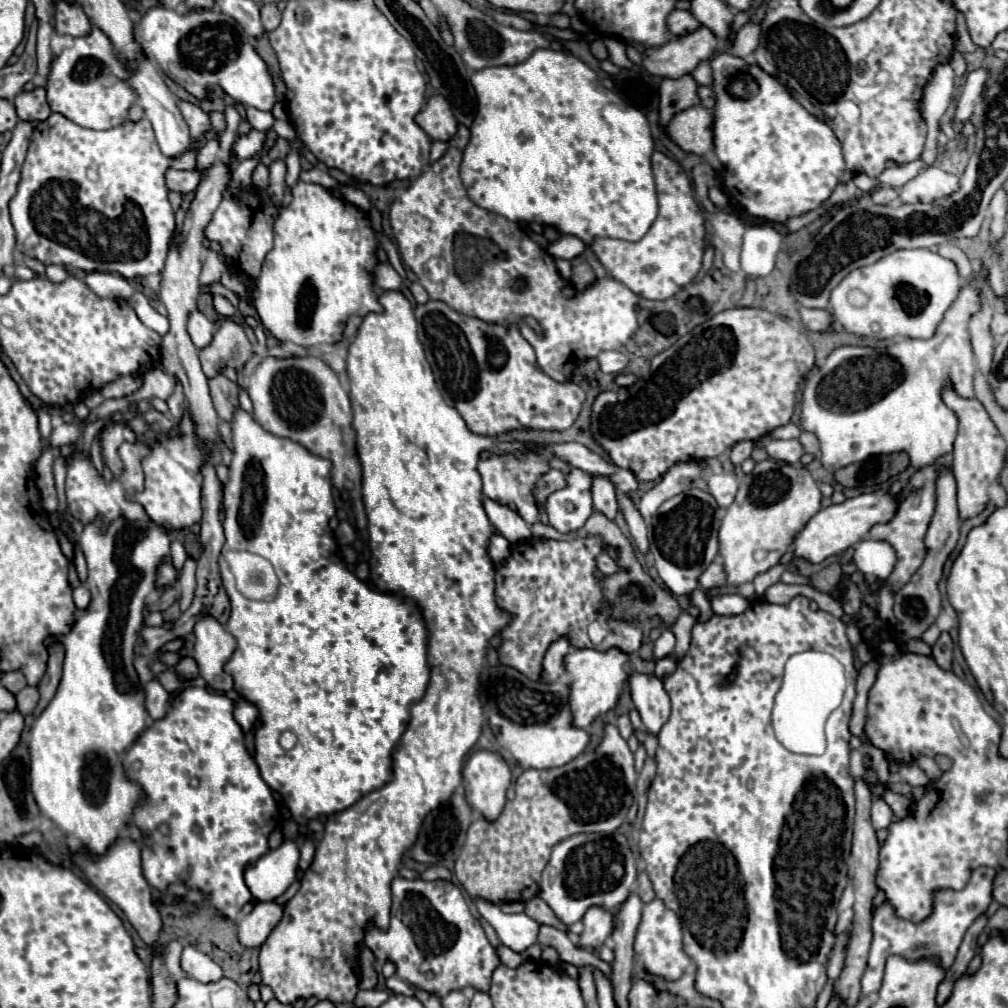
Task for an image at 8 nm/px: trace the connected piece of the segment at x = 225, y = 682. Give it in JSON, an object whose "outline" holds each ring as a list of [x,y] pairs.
{"outline":[[[204,617],[194,627],[194,659],[200,667],[200,675],[216,691],[232,691],[234,681],[224,671],[224,665],[236,649],[236,639],[212,617]]]}

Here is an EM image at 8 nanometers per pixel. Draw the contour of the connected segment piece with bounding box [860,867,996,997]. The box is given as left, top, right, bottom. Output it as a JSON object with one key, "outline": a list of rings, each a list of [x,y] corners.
{"outline":[[[978,867],[974,869],[968,885],[962,891],[938,891],[936,893],[936,901],[934,901],[934,911],[932,915],[922,921],[922,923],[910,923],[906,919],[900,919],[894,915],[894,909],[884,901],[872,919],[872,947],[870,947],[870,955],[868,955],[868,965],[866,971],[862,975],[862,997],[868,997],[872,993],[876,993],[880,989],[882,977],[884,977],[884,967],[886,967],[886,959],[890,955],[902,955],[906,959],[922,959],[922,957],[938,957],[942,967],[950,969],[958,947],[962,943],[962,937],[966,933],[966,929],[974,923],[974,919],[978,915],[982,915],[990,903],[992,903],[992,879],[994,879],[994,869],[990,867]]]}

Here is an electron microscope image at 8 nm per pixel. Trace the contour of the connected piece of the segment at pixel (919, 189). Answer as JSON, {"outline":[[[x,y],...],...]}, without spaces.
{"outline":[[[930,167],[926,171],[920,171],[914,179],[910,179],[902,191],[900,201],[902,203],[928,203],[940,197],[946,197],[950,193],[956,193],[960,189],[960,177],[946,173],[938,167]]]}

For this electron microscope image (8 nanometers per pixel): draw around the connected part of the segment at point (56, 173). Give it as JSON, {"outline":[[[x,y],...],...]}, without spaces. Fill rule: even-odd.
{"outline":[[[52,113],[46,121],[36,123],[36,131],[32,133],[32,143],[28,147],[28,155],[22,167],[22,175],[20,175],[20,183],[18,183],[18,191],[16,195],[10,199],[10,215],[12,215],[12,225],[16,229],[16,245],[22,253],[40,259],[42,263],[56,263],[56,265],[72,265],[78,267],[82,271],[106,271],[106,273],[118,273],[126,279],[134,279],[134,277],[146,277],[146,275],[158,275],[164,269],[164,261],[168,255],[168,243],[170,237],[176,229],[174,223],[174,209],[168,201],[168,187],[166,187],[166,179],[164,173],[172,167],[172,159],[166,159],[160,149],[158,143],[154,139],[154,129],[148,123],[148,119],[140,119],[140,121],[126,121],[120,127],[112,127],[106,131],[92,131],[86,127],[80,127],[76,123],[72,123],[68,117]],[[30,239],[36,239],[34,245],[28,245]]]}

